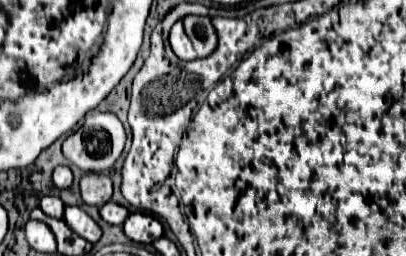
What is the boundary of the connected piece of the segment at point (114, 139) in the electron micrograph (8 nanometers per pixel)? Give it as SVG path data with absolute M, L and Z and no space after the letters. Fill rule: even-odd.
M93 110L83 118L83 124L71 136L65 138L63 154L83 172L105 172L113 168L115 160L123 152L123 146L125 146L125 130L121 120L111 112Z

